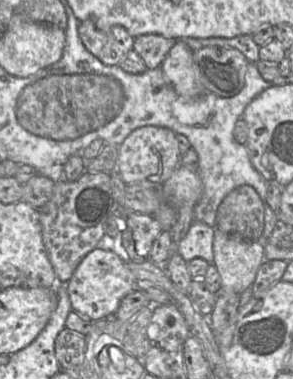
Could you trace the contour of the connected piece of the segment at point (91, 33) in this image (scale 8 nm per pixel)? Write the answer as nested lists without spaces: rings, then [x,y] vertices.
[[[79,20],[78,34],[85,48],[105,65],[119,65],[133,49],[134,37],[122,26],[99,28],[92,20]]]

